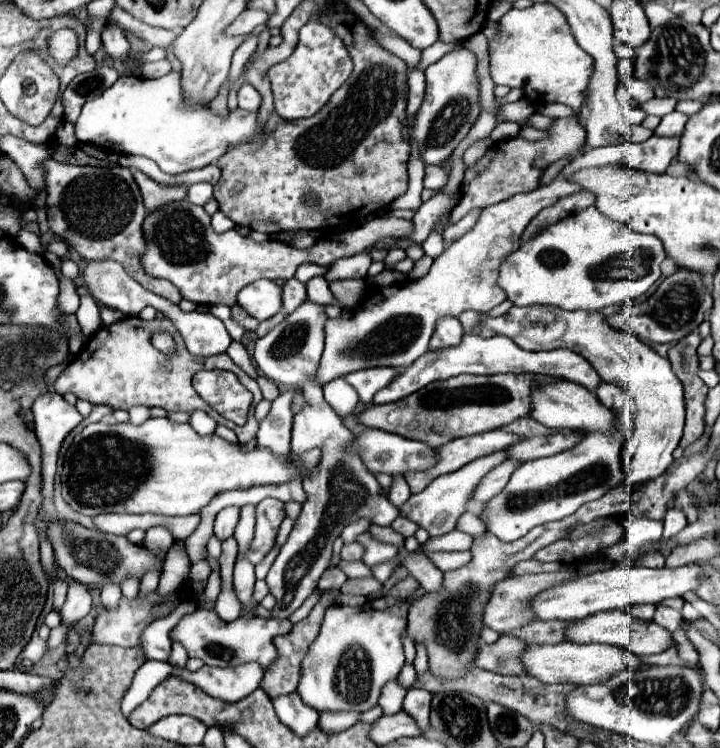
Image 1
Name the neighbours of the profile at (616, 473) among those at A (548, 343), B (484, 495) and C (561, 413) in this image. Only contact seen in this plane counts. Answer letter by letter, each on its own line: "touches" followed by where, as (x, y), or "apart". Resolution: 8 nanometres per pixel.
A: touches (621, 453)
B: touches (504, 486)
C: touches (603, 432)

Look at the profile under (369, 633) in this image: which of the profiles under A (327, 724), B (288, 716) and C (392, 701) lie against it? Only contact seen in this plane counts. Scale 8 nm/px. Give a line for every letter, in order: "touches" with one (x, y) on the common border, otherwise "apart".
A: touches (341, 710)
B: touches (305, 702)
C: touches (382, 689)

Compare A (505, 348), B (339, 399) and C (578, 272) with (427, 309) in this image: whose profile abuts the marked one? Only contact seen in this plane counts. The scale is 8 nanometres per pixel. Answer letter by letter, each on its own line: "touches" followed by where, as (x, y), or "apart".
A: touches (414, 361)
B: touches (332, 379)
C: touches (498, 271)

